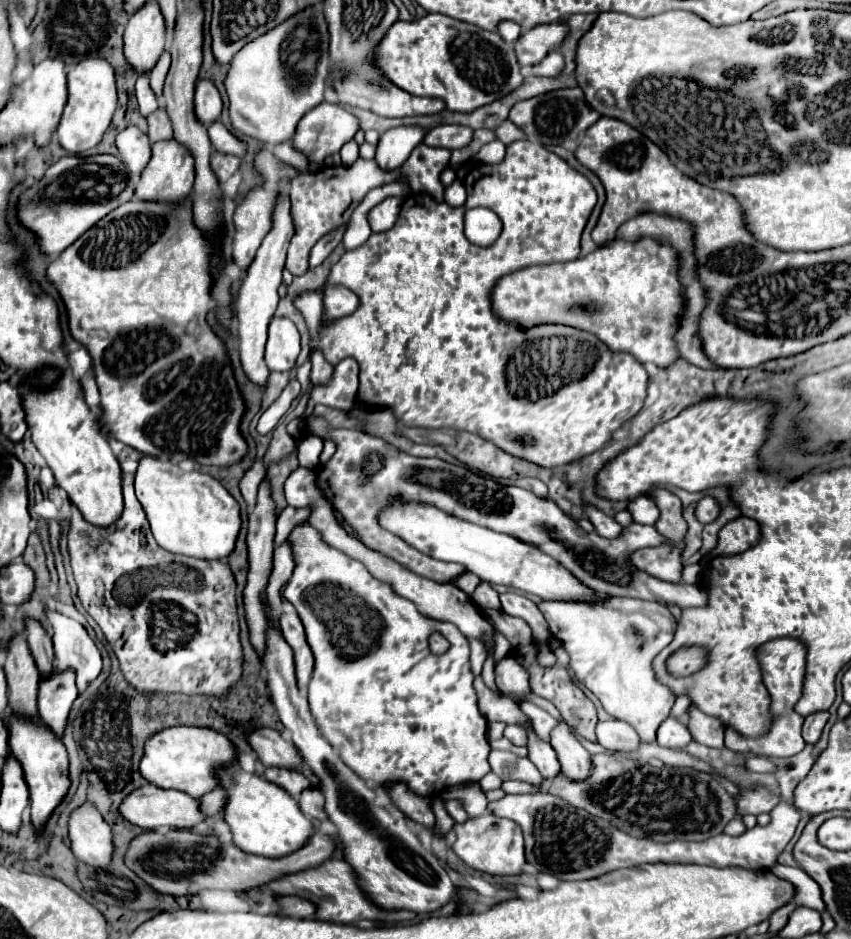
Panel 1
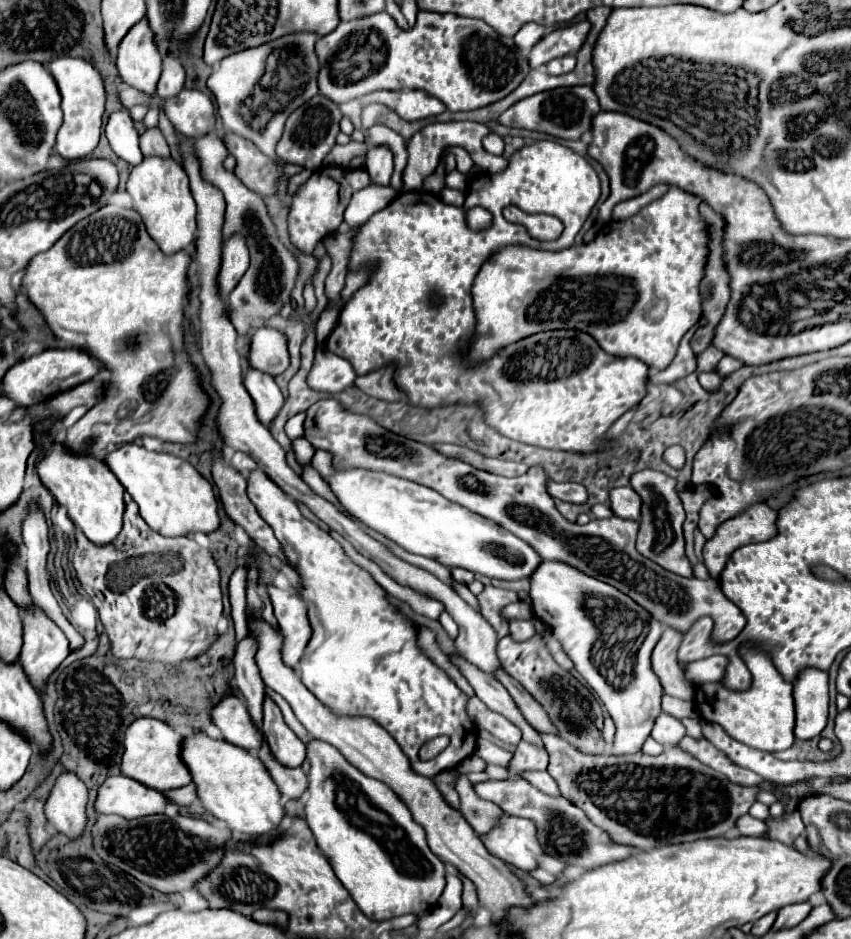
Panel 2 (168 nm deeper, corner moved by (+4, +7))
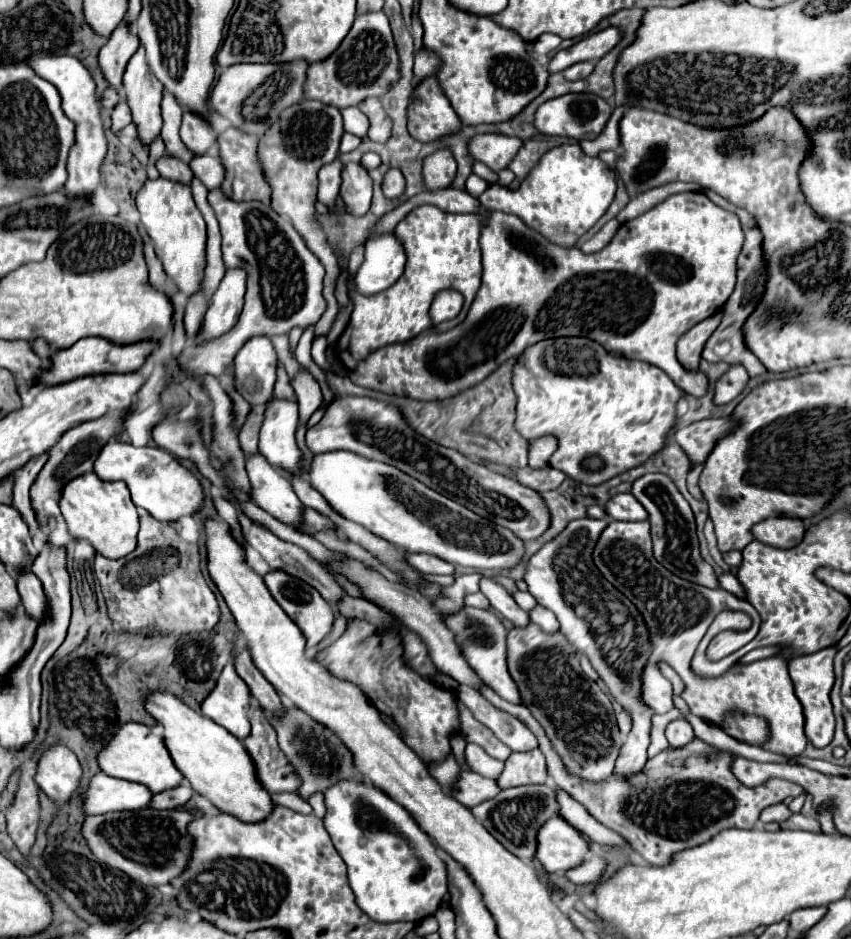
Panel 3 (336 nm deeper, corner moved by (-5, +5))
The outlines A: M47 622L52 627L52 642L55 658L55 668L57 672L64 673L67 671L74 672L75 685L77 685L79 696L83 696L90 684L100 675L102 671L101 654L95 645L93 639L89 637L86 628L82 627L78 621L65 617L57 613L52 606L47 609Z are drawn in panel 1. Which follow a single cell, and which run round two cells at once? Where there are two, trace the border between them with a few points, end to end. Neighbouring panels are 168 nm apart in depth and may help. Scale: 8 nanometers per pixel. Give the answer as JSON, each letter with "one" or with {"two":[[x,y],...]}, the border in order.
{"A":"one"}

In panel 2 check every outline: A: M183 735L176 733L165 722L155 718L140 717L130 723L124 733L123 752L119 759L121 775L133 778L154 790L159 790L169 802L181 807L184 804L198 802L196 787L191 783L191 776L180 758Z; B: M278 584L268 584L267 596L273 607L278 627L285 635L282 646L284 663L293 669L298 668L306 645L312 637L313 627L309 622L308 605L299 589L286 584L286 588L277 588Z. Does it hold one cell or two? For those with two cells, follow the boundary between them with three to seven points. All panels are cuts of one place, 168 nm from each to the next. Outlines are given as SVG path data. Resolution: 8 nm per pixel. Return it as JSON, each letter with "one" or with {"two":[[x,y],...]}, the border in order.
{"A":{"two":[[191,783],[166,790],[163,793]]},"B":"one"}

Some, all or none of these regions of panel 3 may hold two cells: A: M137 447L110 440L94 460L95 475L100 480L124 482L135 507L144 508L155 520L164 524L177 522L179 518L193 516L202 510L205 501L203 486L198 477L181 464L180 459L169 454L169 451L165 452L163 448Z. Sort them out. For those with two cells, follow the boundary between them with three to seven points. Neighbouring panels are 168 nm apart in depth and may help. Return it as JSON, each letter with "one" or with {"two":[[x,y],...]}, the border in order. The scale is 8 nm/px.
{"A":"one"}

